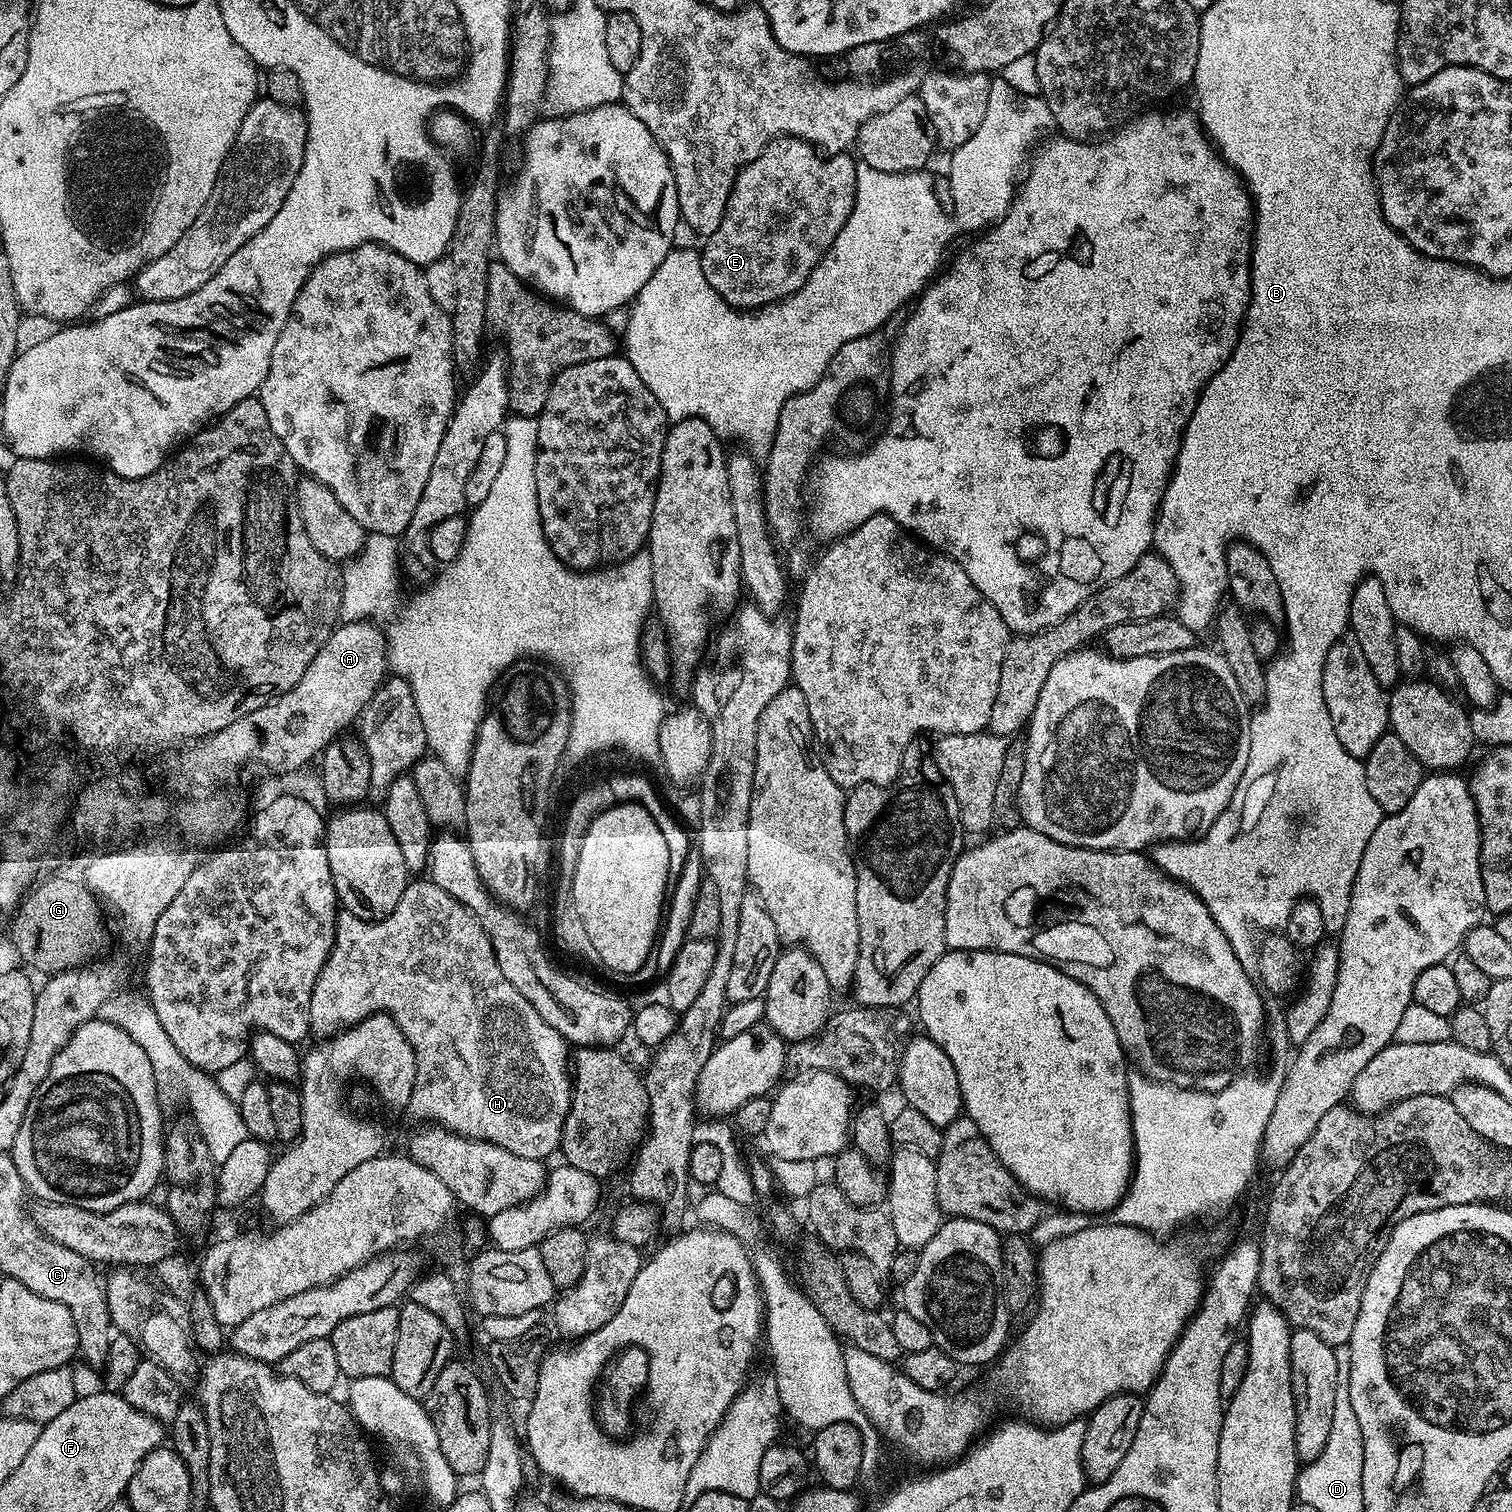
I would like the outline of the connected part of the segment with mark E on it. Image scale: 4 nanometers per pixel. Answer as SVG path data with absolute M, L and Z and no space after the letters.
M777 136L775 140L771 140L762 150L762 154L758 154L758 158L754 158L754 162L747 164L737 174L736 181L732 183L732 193L728 199L724 216L720 219L718 230L714 230L714 234L710 234L703 241L704 249L702 247L699 249L700 265L702 266L702 274L706 274L706 282L710 282L710 286L714 286L716 293L728 305L741 310L767 308L769 304L779 304L781 300L792 296L810 278L814 266L818 266L818 262L824 257L826 250L830 250L834 238L838 238L838 230L842 230L842 226L846 226L846 218L850 218L850 214L854 210L856 166L857 161L851 155L821 154L811 144L804 140L799 140L797 136Z

